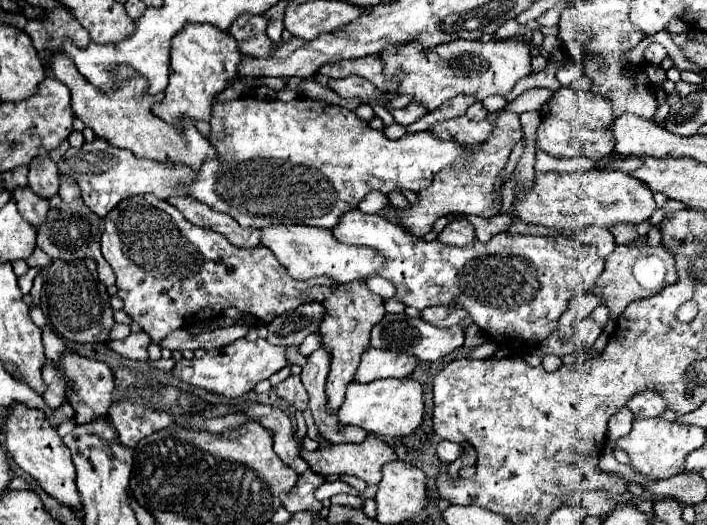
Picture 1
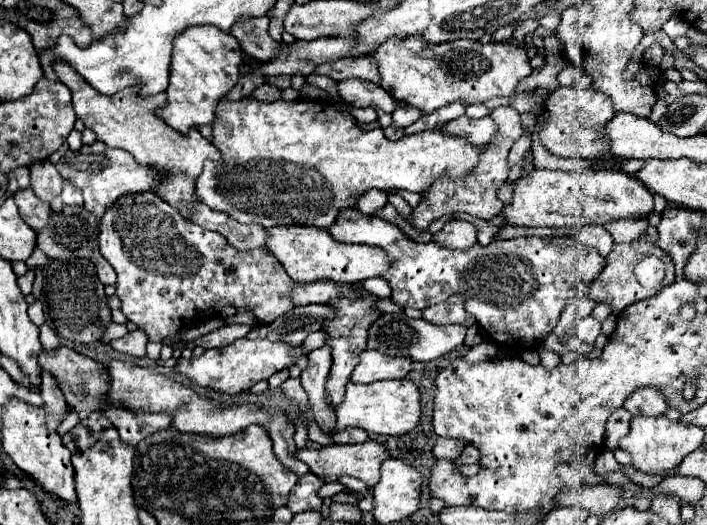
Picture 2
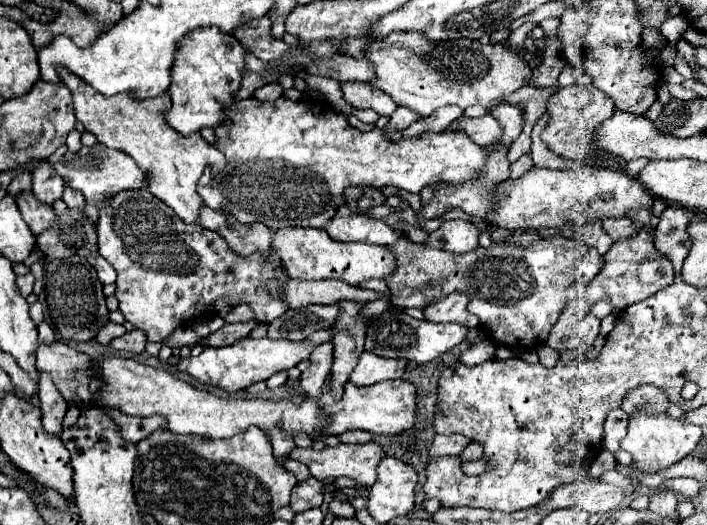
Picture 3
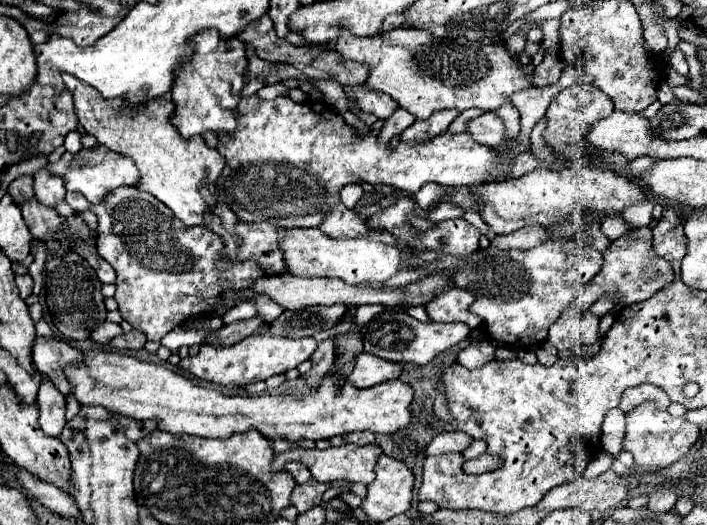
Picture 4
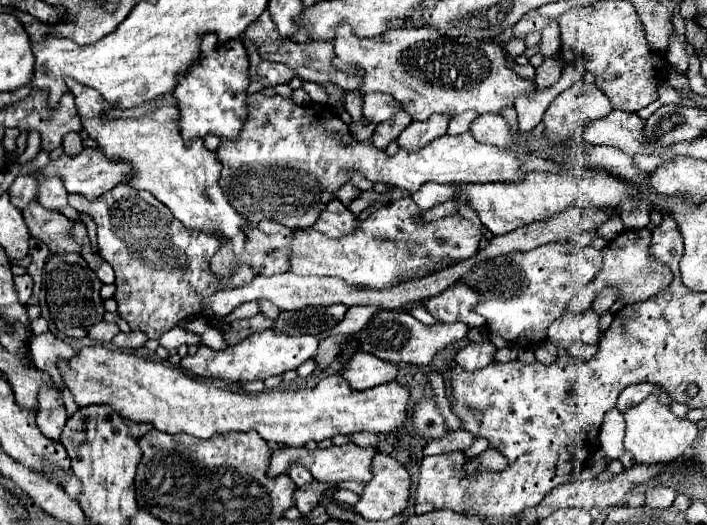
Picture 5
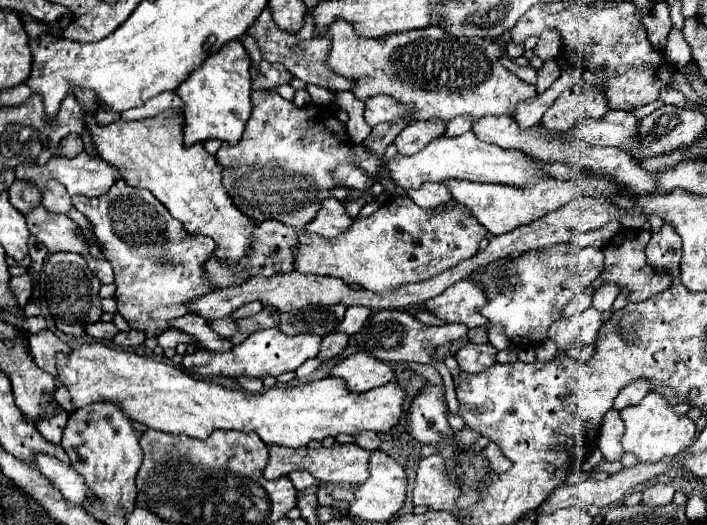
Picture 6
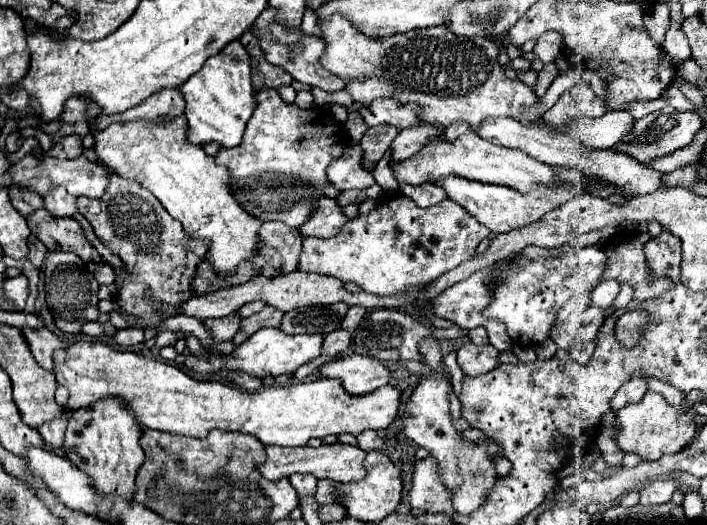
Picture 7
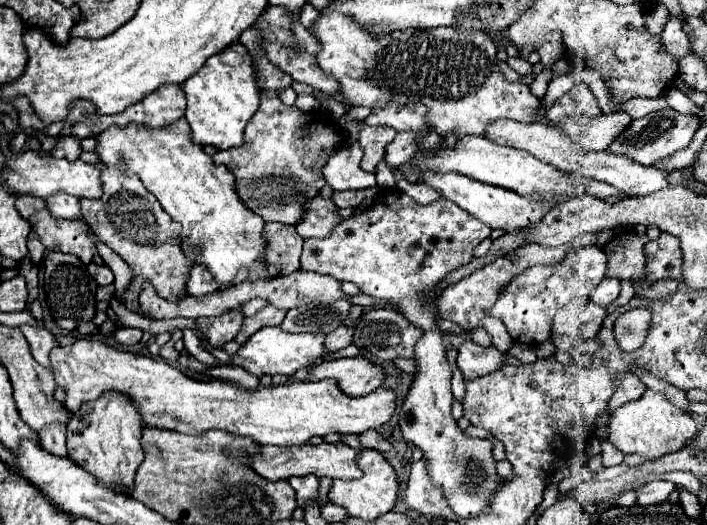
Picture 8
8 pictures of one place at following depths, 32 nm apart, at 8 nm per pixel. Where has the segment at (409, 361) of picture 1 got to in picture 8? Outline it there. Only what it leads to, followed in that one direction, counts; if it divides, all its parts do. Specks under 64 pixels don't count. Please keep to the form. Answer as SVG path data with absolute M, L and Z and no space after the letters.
M356 356L356 358L340 358L340 360L322 362L320 366L312 368L308 378L310 380L334 378L338 386L344 390L344 394L364 396L384 384L386 372L382 370L382 366L374 364L372 360L364 356Z

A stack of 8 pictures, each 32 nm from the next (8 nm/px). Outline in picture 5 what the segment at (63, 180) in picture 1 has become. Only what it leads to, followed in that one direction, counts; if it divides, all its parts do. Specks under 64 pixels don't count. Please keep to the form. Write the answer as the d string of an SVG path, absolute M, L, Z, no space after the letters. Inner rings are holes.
M116 186L116 190L110 190L94 202L86 200L80 194L68 194L68 204L74 210L86 212L96 220L98 254L108 260L116 272L114 300L118 302L120 318L124 318L132 330L142 330L148 338L160 340L160 336L174 328L180 320L200 316L202 300L222 288L222 282L218 282L216 274L210 270L210 258L218 252L220 238L216 238L214 234L204 234L202 230L198 232L186 228L152 194L136 190L132 186ZM242 264L242 266L238 266L238 268L234 270L234 274L232 274L232 284L234 284L234 286L244 286L244 284L248 284L254 276L256 276L256 272L252 270L252 266Z

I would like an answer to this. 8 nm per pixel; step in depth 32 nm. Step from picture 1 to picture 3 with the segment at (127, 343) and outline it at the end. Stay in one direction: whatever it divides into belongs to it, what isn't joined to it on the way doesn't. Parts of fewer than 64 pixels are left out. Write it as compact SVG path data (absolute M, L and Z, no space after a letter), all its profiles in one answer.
M132 330L132 332L126 332L120 338L114 338L110 342L110 346L116 351L140 354L144 351L146 342L147 338L142 330Z

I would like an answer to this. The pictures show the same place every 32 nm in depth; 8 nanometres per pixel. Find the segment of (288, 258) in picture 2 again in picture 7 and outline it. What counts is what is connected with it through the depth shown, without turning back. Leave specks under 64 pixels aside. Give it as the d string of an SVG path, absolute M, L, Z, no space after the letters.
M384 194L378 202L378 208L366 216L358 216L350 220L340 234L334 238L316 238L316 236L302 236L302 252L298 258L298 268L302 272L314 272L324 276L336 276L342 282L354 282L362 290L378 296L398 294L404 292L408 286L428 284L436 280L440 274L456 268L464 260L470 260L476 254L476 246L490 234L486 226L480 226L476 218L472 218L462 206L452 200L444 200L430 208L420 208L408 196L400 194Z

